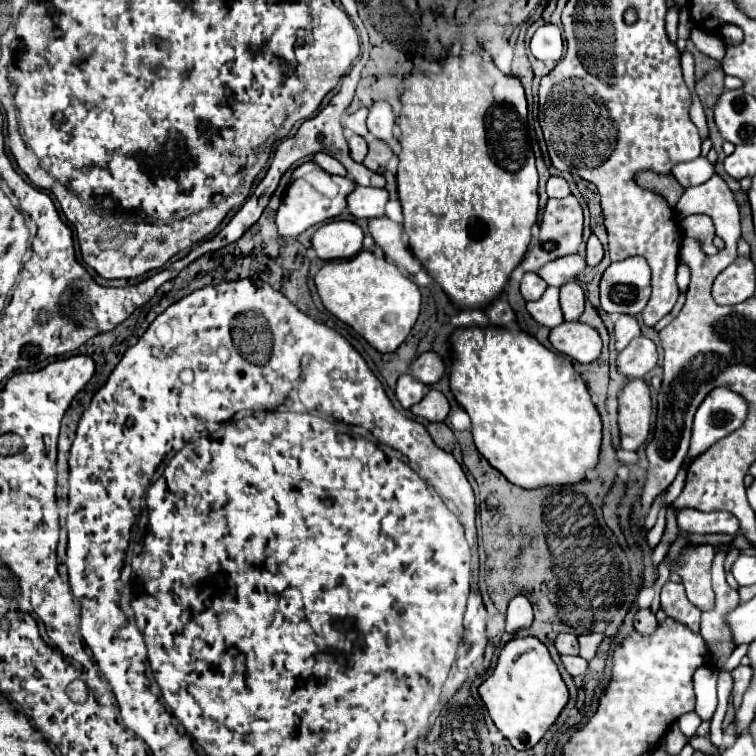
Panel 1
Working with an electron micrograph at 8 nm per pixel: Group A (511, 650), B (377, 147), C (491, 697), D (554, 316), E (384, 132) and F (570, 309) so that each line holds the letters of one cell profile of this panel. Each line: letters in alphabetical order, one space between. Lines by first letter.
A C
B
D
E
F

